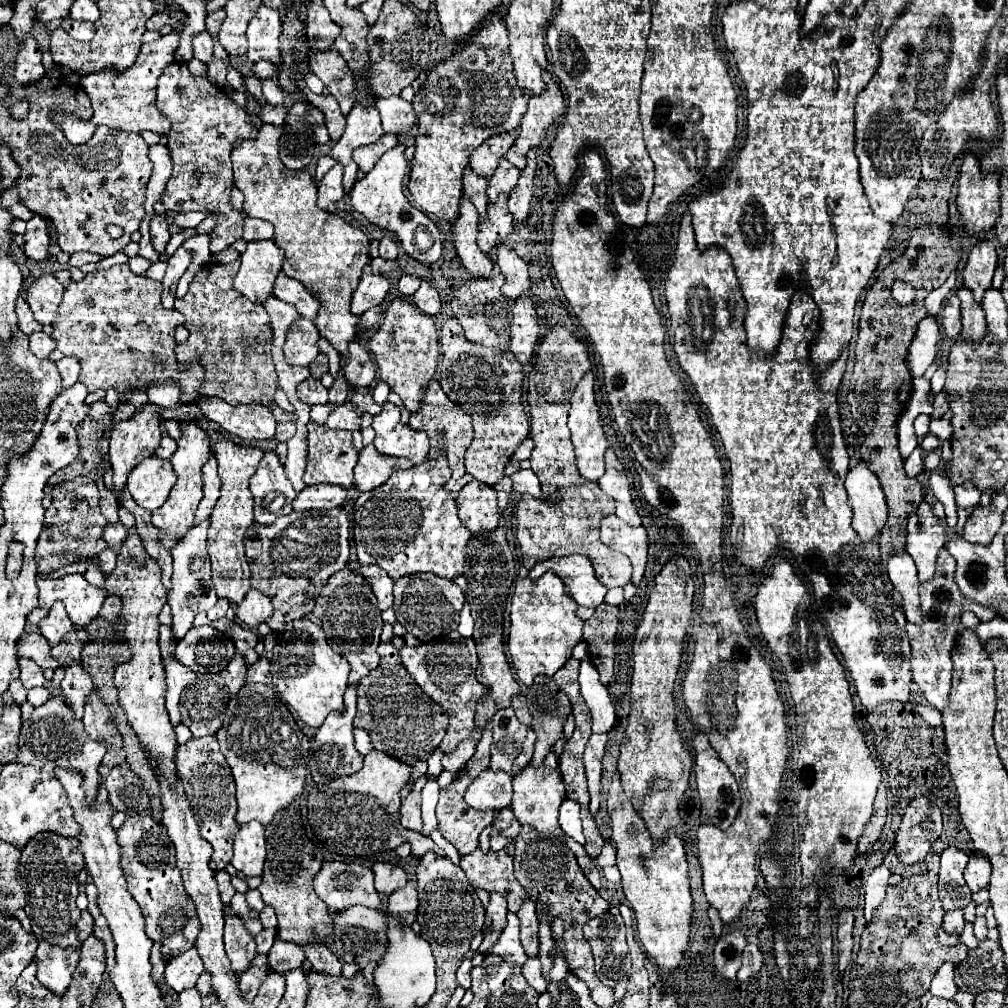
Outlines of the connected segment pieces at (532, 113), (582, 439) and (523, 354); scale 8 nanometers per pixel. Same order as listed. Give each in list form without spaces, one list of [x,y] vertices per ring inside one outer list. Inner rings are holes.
[[[544,73],[544,81],[548,89],[542,95],[530,97],[516,145],[512,145],[512,151],[508,151],[506,155],[506,159],[520,171],[526,167],[528,151],[540,145],[540,141],[546,137],[548,127],[554,125],[566,111],[564,97],[560,93],[558,83],[552,79],[552,73]]]
[[[590,370],[578,383],[572,399],[570,399],[570,417],[568,417],[568,427],[572,431],[572,445],[576,451],[576,465],[578,473],[588,479],[588,481],[598,481],[604,475],[604,453],[608,449],[606,435],[600,425],[600,415],[598,415],[598,405],[595,399],[594,374]]]
[[[518,297],[514,301],[512,309],[512,333],[510,333],[510,351],[516,355],[516,359],[526,365],[530,363],[538,339],[540,339],[540,325],[536,317],[536,309],[530,301],[530,297]]]

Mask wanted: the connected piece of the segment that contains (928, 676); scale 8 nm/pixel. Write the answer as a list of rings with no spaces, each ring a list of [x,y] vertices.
[[[942,549],[940,561],[936,565],[936,577],[932,581],[926,581],[924,585],[920,585],[920,605],[922,605],[922,613],[924,613],[924,629],[916,629],[916,625],[906,625],[906,633],[908,633],[910,645],[912,645],[910,665],[912,665],[914,683],[918,685],[924,699],[938,711],[942,711],[948,705],[950,679],[952,679],[952,649],[954,649],[954,641],[962,629],[960,615],[964,611],[974,611],[980,621],[998,617],[990,609],[984,609],[982,605],[976,605],[974,601],[968,601],[966,597],[962,597],[962,593],[954,581],[954,569],[956,569],[954,557],[946,549]]]

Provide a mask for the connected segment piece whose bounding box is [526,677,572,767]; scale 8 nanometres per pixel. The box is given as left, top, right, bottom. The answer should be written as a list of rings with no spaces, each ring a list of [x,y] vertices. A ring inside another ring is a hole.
[[[536,677],[536,681],[526,691],[526,701],[534,717],[530,727],[536,733],[532,765],[540,767],[544,757],[560,739],[562,727],[572,709],[566,693],[550,677]]]

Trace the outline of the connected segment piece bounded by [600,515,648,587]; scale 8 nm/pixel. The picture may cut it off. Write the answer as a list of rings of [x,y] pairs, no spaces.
[[[608,515],[600,521],[600,539],[608,547],[622,551],[632,561],[632,585],[640,585],[646,567],[646,553],[648,553],[648,537],[644,527],[630,527],[616,515]]]

